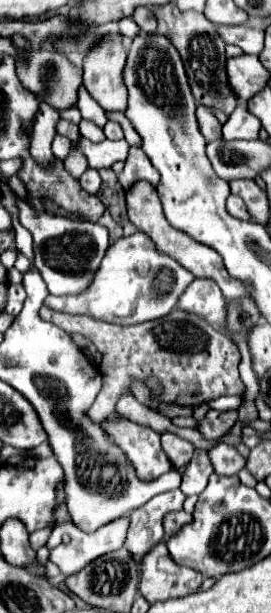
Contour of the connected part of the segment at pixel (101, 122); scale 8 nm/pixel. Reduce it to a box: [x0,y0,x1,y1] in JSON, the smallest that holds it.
[77,87,109,127]

